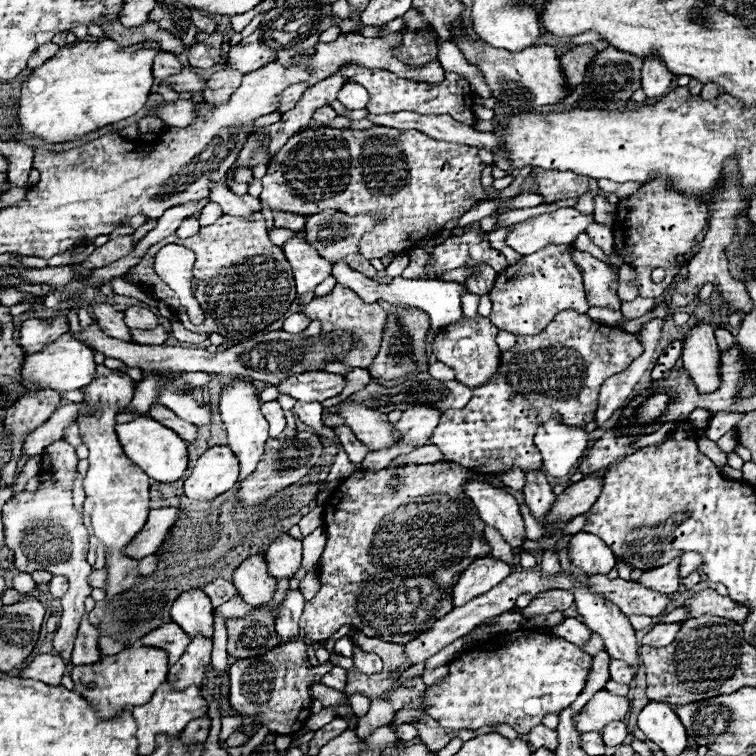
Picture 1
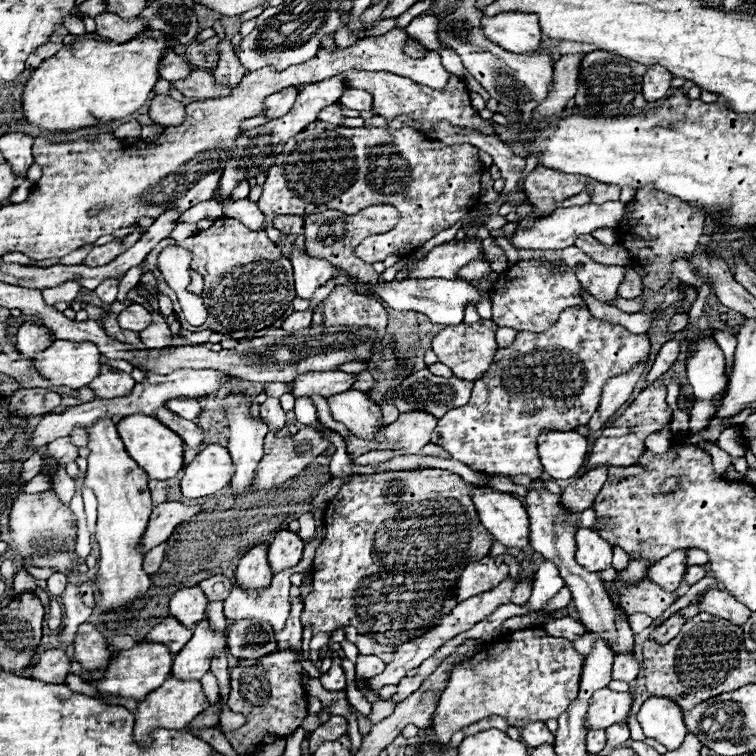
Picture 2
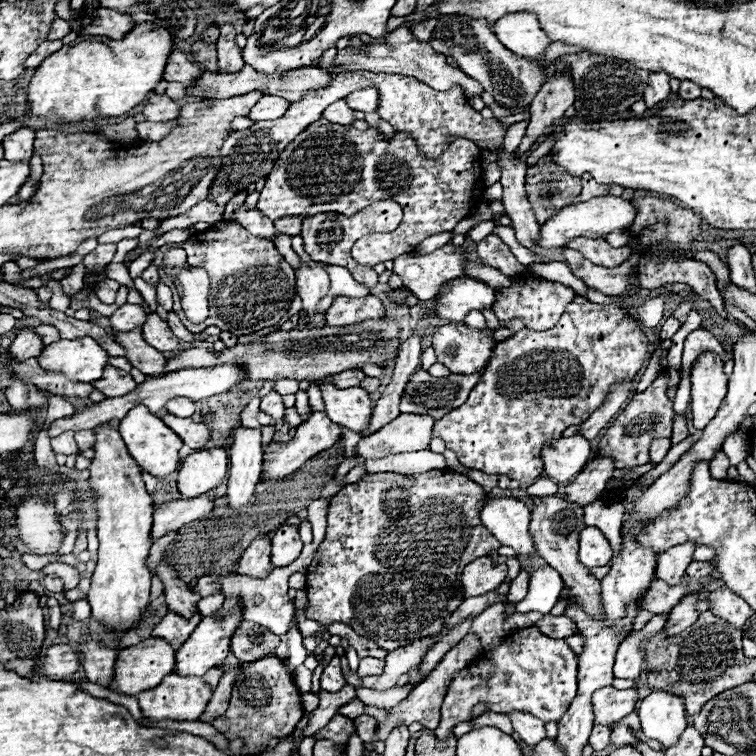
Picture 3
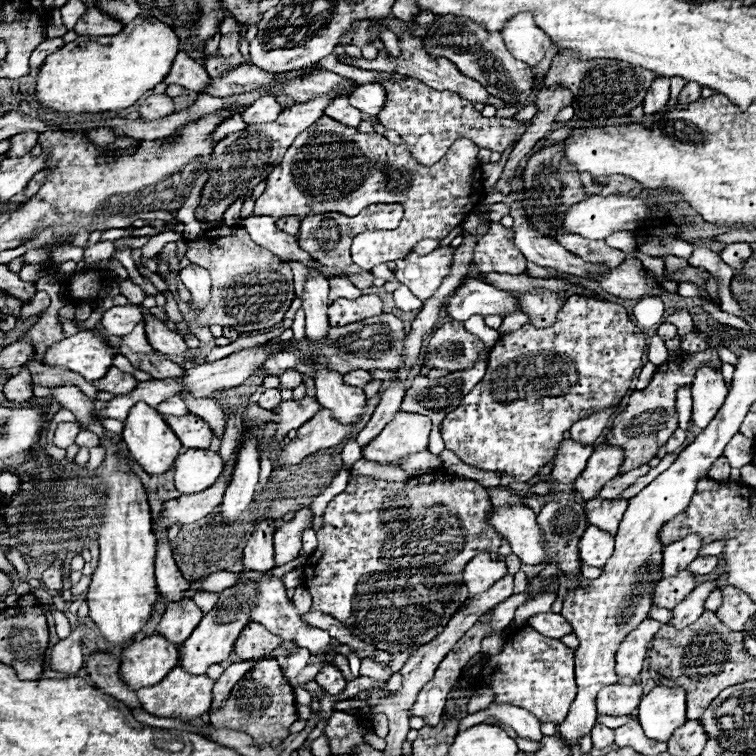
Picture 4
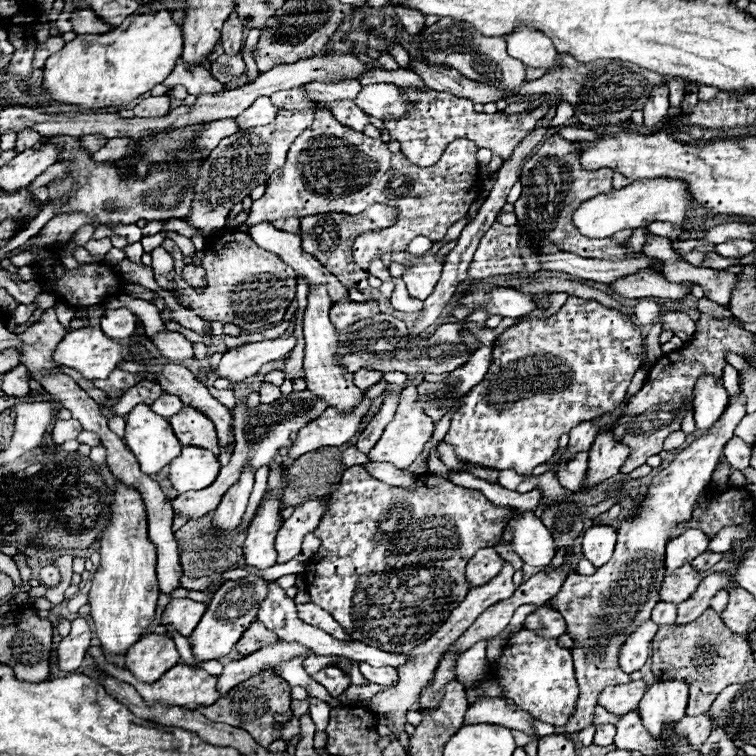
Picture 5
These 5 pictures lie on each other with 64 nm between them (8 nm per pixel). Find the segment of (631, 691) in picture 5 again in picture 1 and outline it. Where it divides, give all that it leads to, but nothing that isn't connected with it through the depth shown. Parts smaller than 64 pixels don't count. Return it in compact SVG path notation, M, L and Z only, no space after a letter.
M600 690L600 692L596 692L596 696L592 696L592 700L588 700L588 704L582 708L582 712L578 712L574 716L576 730L580 734L598 732L608 722L624 720L628 708L630 708L628 698L614 696L606 690Z

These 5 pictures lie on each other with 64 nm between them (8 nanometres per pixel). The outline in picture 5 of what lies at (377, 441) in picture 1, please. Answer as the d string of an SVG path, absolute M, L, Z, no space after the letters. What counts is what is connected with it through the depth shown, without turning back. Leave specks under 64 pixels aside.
M324 286L308 290L308 306L306 306L306 312L304 312L304 340L306 340L304 374L306 374L308 390L312 394L316 394L328 406L348 414L362 402L364 394L362 394L360 388L356 388L352 384L352 372L344 372L344 368L340 368L336 364L338 336L336 336L336 328L330 324L330 318L328 318L330 306L332 306L332 300L330 300L328 290Z

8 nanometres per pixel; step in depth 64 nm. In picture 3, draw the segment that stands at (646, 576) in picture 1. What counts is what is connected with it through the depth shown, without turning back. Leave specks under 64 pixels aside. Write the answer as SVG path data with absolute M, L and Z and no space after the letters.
M680 544L680 546L672 546L668 552L658 556L656 562L656 580L664 580L666 584L678 584L680 578L684 576L688 564L692 562L692 552L694 552L694 544Z

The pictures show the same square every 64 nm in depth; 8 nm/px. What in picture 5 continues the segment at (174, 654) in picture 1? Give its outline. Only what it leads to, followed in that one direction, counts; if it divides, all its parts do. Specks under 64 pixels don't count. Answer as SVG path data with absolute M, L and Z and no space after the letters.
M174 598L162 614L162 626L172 626L172 630L180 636L190 636L204 612L206 606L202 602L194 602L190 598Z

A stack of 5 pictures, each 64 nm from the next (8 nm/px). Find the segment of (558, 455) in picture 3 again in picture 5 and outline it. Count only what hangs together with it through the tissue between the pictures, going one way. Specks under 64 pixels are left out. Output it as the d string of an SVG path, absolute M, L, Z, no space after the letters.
M576 452L572 458L568 458L560 468L556 470L558 482L572 490L572 492L582 492L584 490L584 480L586 480L586 470L588 470L588 452Z

